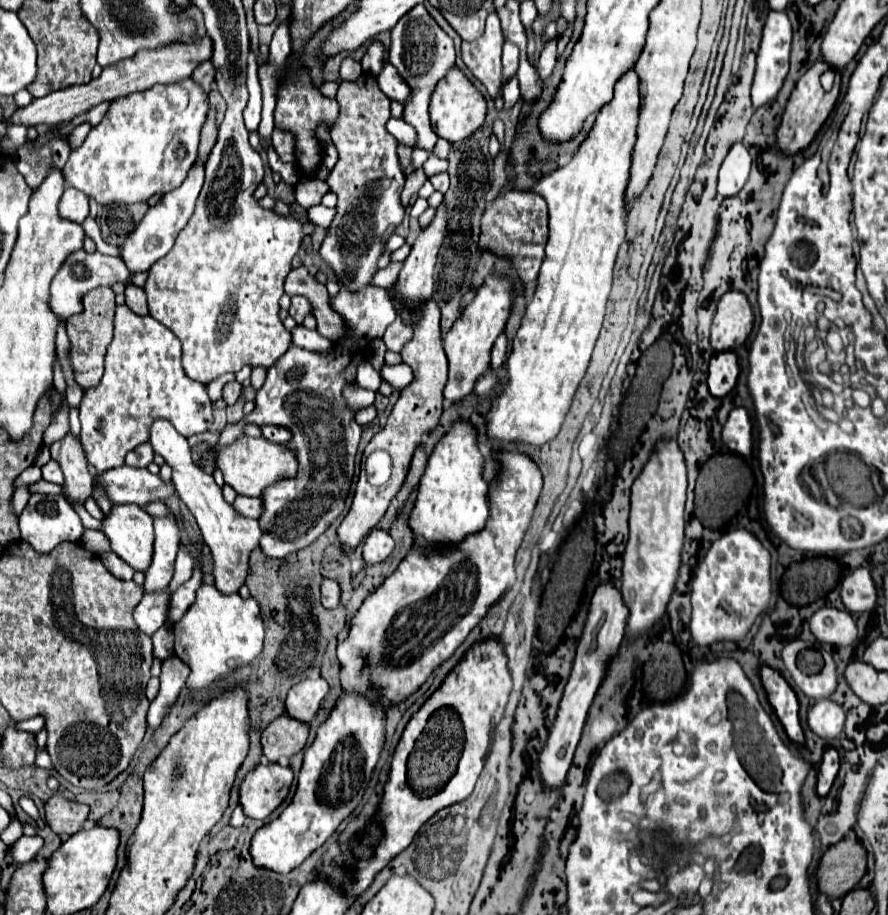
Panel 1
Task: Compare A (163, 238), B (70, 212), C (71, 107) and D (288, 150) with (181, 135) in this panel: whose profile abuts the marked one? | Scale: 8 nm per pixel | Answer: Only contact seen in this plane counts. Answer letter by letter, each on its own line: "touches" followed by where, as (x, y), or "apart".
A: touches (183, 180)
B: touches (78, 190)
C: touches (150, 87)
D: apart

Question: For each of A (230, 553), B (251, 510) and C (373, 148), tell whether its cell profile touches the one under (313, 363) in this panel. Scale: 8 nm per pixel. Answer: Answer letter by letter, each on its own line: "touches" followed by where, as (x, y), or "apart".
A: touches (259, 526)
B: touches (261, 507)
C: touches (352, 289)

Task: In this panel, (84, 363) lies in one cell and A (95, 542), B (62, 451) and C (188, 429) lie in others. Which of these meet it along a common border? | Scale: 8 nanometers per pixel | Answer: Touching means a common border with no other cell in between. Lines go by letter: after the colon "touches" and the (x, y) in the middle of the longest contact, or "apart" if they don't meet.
A: apart
B: apart
C: touches (106, 351)

